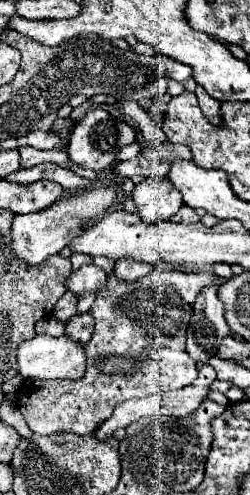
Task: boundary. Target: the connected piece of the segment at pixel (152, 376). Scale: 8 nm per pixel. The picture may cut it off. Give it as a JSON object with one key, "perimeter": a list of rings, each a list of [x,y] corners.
{"perimeter":[[[156,267],[150,275],[132,283],[108,275],[106,289],[96,295],[96,301],[90,309],[92,317],[96,319],[96,325],[94,325],[92,339],[84,347],[88,355],[86,375],[78,381],[26,379],[24,385],[18,389],[18,403],[28,427],[38,435],[50,435],[60,431],[70,431],[70,433],[76,431],[78,435],[92,435],[92,431],[112,415],[118,403],[132,397],[144,397],[150,393],[162,393],[162,391],[190,385],[198,375],[198,367],[190,359],[190,355],[186,355],[186,339],[182,339],[190,315],[178,315],[178,307],[192,311],[194,297],[200,293],[200,289],[216,283],[222,283],[222,279],[212,273],[168,269],[168,267],[166,269]]]}

